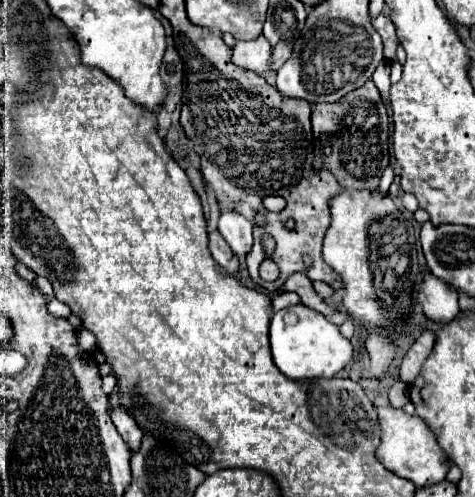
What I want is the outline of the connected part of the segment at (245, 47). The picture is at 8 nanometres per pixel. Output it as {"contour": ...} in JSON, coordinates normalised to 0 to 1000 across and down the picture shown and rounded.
{"contour":[[[556,72],[531,80],[505,80],[488,97],[488,125],[547,153],[560,153],[568,145],[573,129],[568,121],[573,121],[573,93]]]}

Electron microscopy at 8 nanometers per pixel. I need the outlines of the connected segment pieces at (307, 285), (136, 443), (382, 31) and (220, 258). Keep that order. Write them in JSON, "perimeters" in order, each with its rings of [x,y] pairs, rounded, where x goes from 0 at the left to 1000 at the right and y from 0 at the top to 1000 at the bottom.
{"perimeters":[[[[615,551],[615,559],[606,559],[606,567],[598,567],[598,584],[602,588],[623,588],[636,604],[636,612],[648,612],[653,620],[678,628],[682,636],[691,636],[699,648],[707,648],[712,656],[728,644],[728,632],[691,616],[657,579],[657,567],[640,555],[640,551]]],[[[253,817],[236,821],[236,825],[232,825],[232,837],[236,837],[236,849],[240,849],[248,873],[257,877],[257,885],[269,893],[269,901],[274,901],[278,909],[286,909],[286,905],[295,901],[299,869],[291,865],[282,841],[278,841],[261,821],[253,821]]],[[[800,28],[796,36],[783,40],[792,64],[804,72],[804,85],[808,85],[808,117],[817,125],[825,125],[834,117],[834,93],[838,93],[838,72],[834,72],[834,60],[829,60],[829,48],[817,32]]],[[[459,463],[442,467],[438,471],[438,499],[442,499],[442,511],[451,515],[451,523],[459,527],[459,535],[476,547],[476,551],[497,551],[501,547],[501,519],[493,519],[484,495],[472,487],[467,471]]]]}

